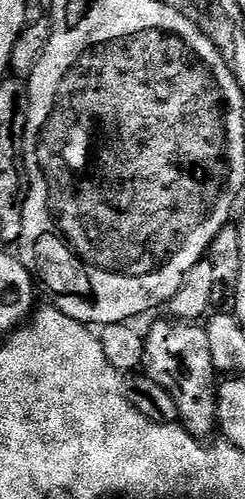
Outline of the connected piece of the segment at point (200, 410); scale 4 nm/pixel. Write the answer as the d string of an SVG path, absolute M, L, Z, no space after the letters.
M168 317L154 324L146 331L143 370L154 381L158 381L158 385L162 385L170 397L174 397L181 427L201 441L211 440L217 434L218 372L214 369L214 361L210 361L210 341L206 341L203 326L192 321L173 321Z

